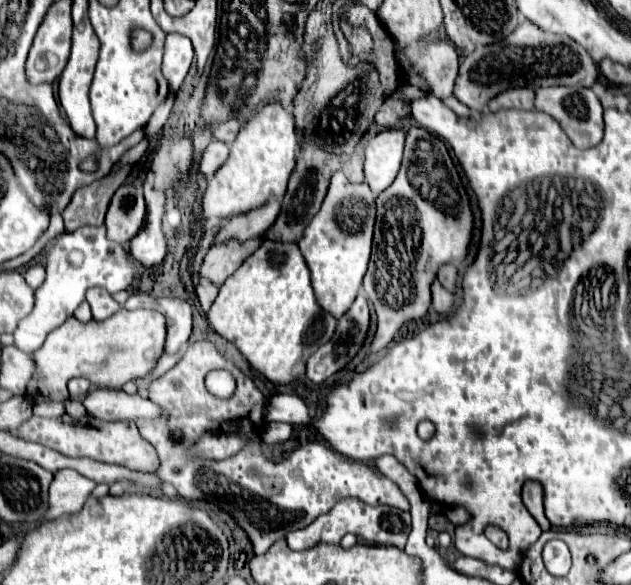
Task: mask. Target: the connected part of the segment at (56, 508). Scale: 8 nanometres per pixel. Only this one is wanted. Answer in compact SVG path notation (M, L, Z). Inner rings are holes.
M58 470L50 486L50 510L46 512L46 518L42 522L54 520L62 514L78 512L94 486L96 482L78 474L76 470Z

